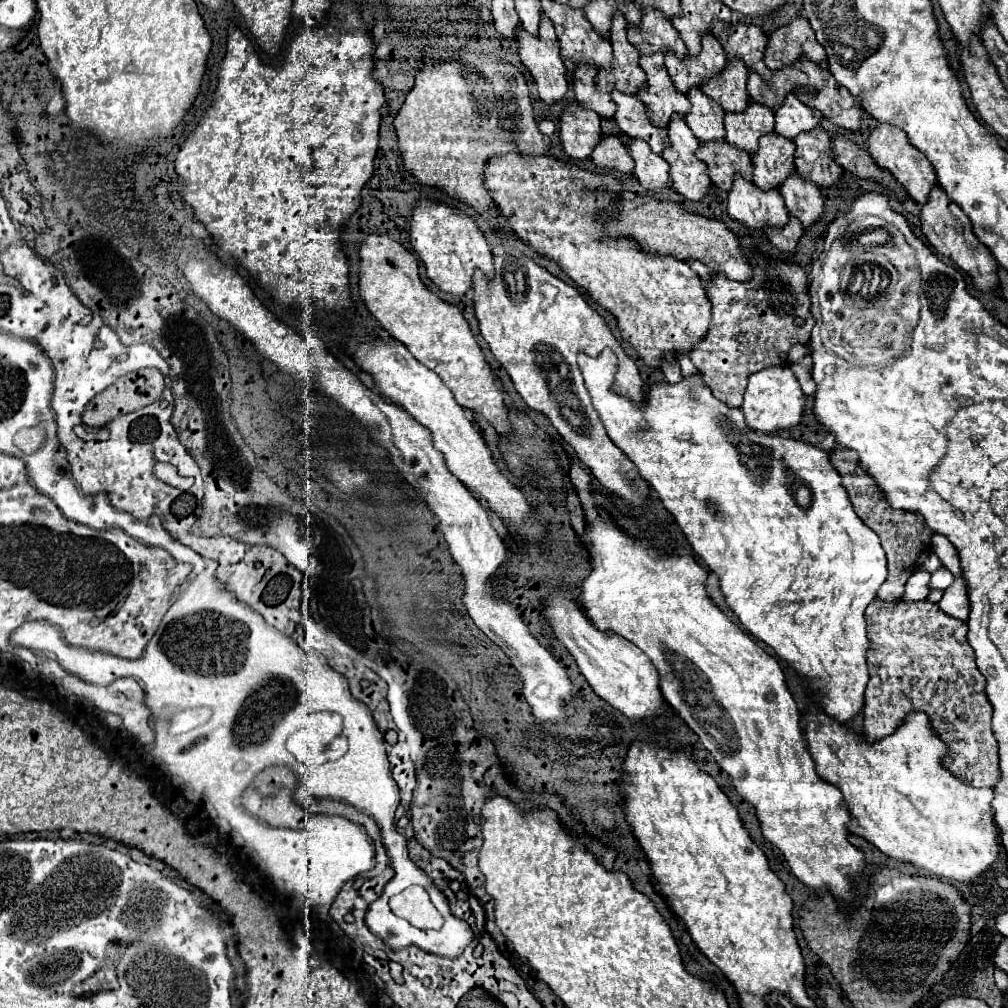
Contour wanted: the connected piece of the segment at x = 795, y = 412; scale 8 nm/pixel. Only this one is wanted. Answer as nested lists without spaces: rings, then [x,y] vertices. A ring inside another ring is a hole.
[[[786,365],[768,367],[758,373],[748,375],[748,387],[744,393],[742,411],[744,411],[746,423],[754,431],[770,433],[776,429],[788,429],[788,427],[794,427],[800,423],[800,417],[804,411],[804,393],[800,389],[798,379]]]

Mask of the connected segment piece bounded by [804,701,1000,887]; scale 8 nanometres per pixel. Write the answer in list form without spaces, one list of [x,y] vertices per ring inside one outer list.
[[[812,701],[806,711],[804,737],[816,763],[816,773],[842,791],[848,811],[854,817],[854,823],[848,825],[854,835],[864,837],[892,859],[912,863],[932,875],[960,881],[968,887],[978,879],[984,879],[988,873],[994,873],[994,865],[1000,855],[1000,829],[992,813],[994,789],[968,785],[946,769],[946,743],[936,735],[926,713],[908,713],[906,721],[902,721],[892,735],[868,743],[866,737],[854,733],[846,723],[826,715],[820,705]]]

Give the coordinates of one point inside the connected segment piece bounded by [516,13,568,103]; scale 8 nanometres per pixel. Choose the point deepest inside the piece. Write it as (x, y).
(541, 54)

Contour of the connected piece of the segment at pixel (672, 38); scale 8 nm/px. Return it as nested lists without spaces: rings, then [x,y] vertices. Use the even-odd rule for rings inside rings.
[[[644,9],[640,25],[628,25],[628,41],[632,45],[636,45],[642,55],[650,55],[650,53],[656,53],[656,51],[666,53],[670,49],[674,49],[674,53],[678,57],[686,55],[686,45],[680,39],[680,33],[676,33],[676,29],[672,27],[672,23],[664,21],[664,17],[660,17],[660,13],[656,13],[656,9]]]

